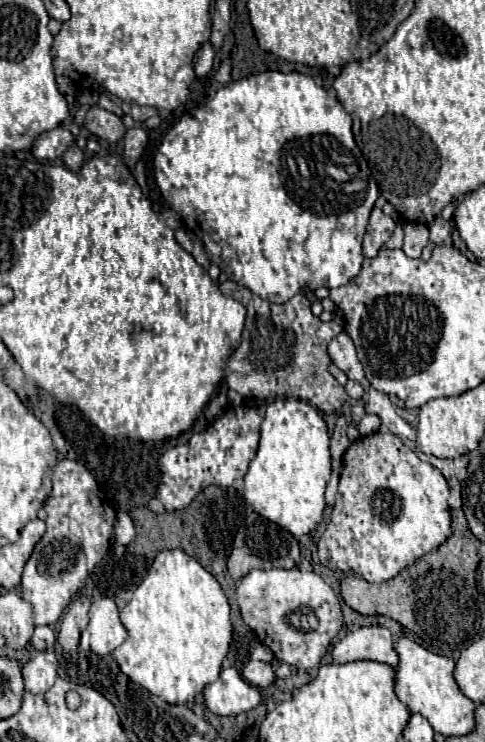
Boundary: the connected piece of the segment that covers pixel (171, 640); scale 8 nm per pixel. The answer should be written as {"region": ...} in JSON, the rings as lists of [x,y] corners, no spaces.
{"region":[[[161,550],[143,582],[135,588],[133,598],[121,610],[121,622],[129,632],[129,638],[113,652],[123,674],[135,684],[143,686],[151,694],[163,698],[169,704],[191,702],[207,684],[219,678],[221,662],[229,652],[231,620],[229,602],[219,582],[189,554],[183,550]]]}

